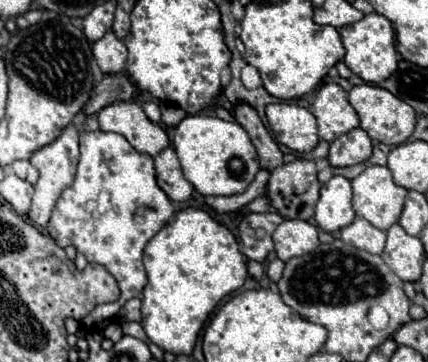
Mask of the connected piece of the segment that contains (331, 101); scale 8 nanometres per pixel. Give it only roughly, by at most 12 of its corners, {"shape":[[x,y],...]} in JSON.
{"shape":[[321,86],[311,112],[319,138],[333,142],[359,126],[347,92]]}

